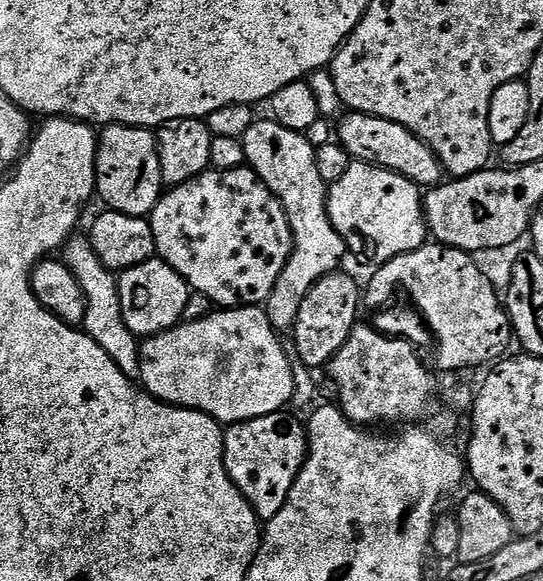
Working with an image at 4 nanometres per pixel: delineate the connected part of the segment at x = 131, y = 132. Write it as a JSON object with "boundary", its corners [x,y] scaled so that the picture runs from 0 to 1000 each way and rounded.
{"boundary":[[[197,215],[184,224],[179,246],[179,329],[177,337],[195,346],[210,367],[232,367],[243,373],[273,375],[300,330],[289,239],[276,224],[249,215]]]}

